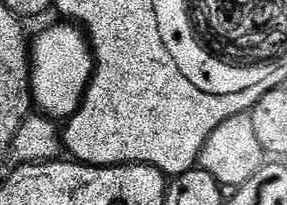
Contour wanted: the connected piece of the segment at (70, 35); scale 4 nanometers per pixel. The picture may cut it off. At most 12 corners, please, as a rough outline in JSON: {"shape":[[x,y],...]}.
{"shape":[[58,21],[32,43],[41,114],[78,112],[94,74],[81,27]]}

